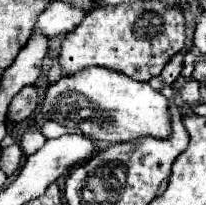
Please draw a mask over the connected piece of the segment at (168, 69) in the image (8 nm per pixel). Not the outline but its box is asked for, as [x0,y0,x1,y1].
[161,53,183,97]

